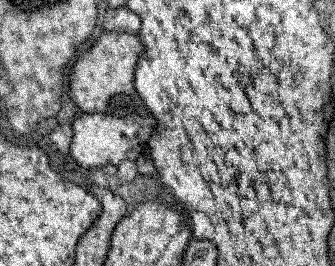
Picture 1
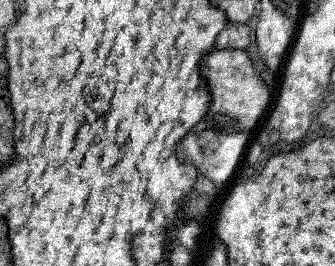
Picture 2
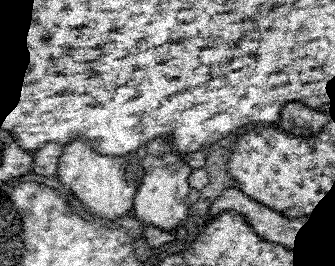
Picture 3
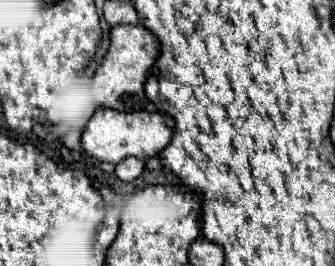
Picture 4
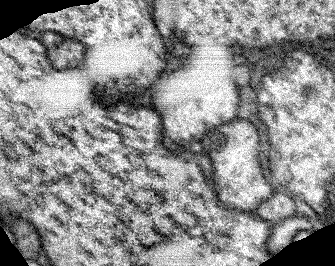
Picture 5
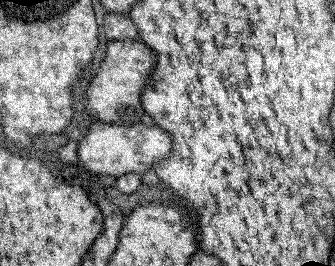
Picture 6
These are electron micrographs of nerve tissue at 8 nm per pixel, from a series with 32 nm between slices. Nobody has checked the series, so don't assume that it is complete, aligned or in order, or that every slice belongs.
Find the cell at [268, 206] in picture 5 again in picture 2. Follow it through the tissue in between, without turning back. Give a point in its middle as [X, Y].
[236, 37]

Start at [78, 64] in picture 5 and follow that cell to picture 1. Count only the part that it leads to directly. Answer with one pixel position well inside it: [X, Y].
[201, 257]

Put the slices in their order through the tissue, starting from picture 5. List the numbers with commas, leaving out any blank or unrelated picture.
5, 4, 6, 2, 3, 1

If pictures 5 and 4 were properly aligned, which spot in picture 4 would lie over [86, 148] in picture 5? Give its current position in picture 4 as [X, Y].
[243, 166]

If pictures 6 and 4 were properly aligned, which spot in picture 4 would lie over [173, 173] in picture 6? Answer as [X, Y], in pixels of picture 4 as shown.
[174, 160]

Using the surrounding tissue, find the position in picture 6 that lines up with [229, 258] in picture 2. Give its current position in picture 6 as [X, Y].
[77, 265]

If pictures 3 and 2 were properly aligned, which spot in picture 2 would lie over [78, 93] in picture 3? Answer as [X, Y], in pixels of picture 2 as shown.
[156, 57]

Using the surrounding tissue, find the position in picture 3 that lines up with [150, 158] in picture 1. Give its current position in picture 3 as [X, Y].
[189, 154]

